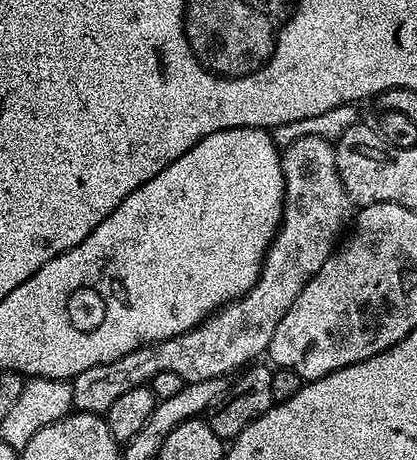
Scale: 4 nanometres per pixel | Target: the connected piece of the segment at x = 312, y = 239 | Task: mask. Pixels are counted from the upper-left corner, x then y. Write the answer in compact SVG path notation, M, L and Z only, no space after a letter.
M301 137L293 141L293 145L282 148L281 162L285 188L283 219L279 223L279 230L275 232L275 240L267 250L267 256L263 258L263 268L253 289L246 291L239 299L226 303L218 311L208 315L202 323L177 337L169 337L160 343L139 347L133 353L125 353L125 357L117 361L93 365L93 369L85 369L85 373L76 375L70 380L74 410L106 416L109 405L113 405L113 401L117 401L121 393L129 393L129 389L144 386L157 373L171 370L177 373L177 377L183 379L184 384L221 379L230 376L230 371L238 372L246 368L252 361L258 360L255 358L259 354L262 356L266 352L268 345L273 341L277 325L281 325L281 317L289 313L289 305L297 301L297 293L301 293L301 289L305 289L308 281L319 272L321 265L325 265L325 261L340 242L345 228L353 219L353 204L345 193L345 185L341 185L341 177L337 173L335 148L328 140L321 137Z

